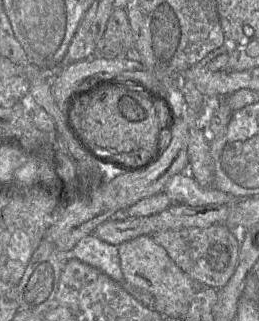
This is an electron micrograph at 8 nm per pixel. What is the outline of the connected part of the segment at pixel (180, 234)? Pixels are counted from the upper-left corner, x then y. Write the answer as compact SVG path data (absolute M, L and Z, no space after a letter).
M214 224L204 228L165 230L154 233L151 237L199 287L221 289L226 286L237 268L239 241L235 231L231 231L224 224Z

